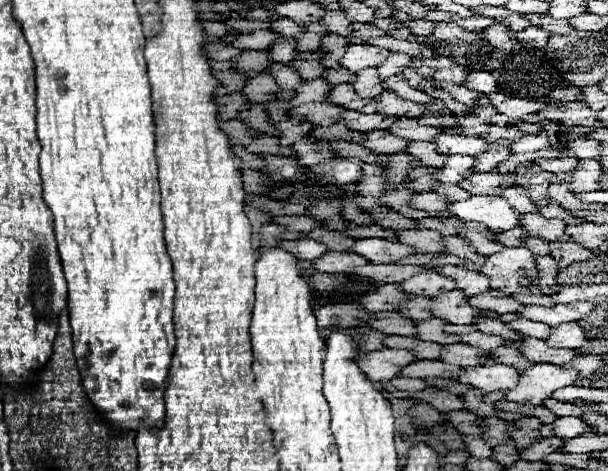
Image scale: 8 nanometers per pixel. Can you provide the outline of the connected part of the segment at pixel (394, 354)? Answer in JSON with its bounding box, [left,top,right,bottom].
[359,348,417,382]

